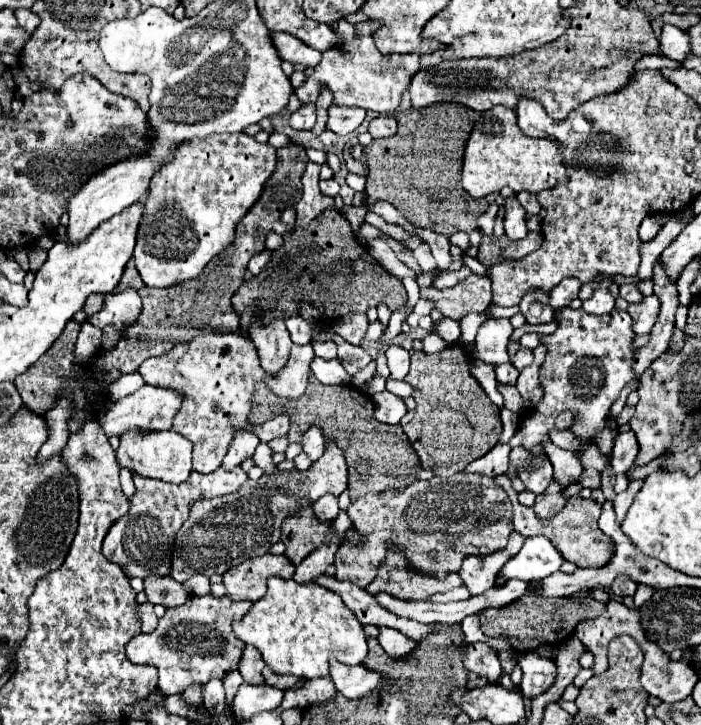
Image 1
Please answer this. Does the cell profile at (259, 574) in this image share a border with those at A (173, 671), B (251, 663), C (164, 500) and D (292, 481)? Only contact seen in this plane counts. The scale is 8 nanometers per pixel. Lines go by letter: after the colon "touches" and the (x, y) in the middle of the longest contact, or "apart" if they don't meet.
A: touches (239, 600)
B: apart
C: apart
D: touches (245, 560)

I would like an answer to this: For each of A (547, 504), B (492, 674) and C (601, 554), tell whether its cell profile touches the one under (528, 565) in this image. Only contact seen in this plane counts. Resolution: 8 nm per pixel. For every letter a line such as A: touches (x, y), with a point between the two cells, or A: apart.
A: apart
B: apart
C: touches (550, 544)

